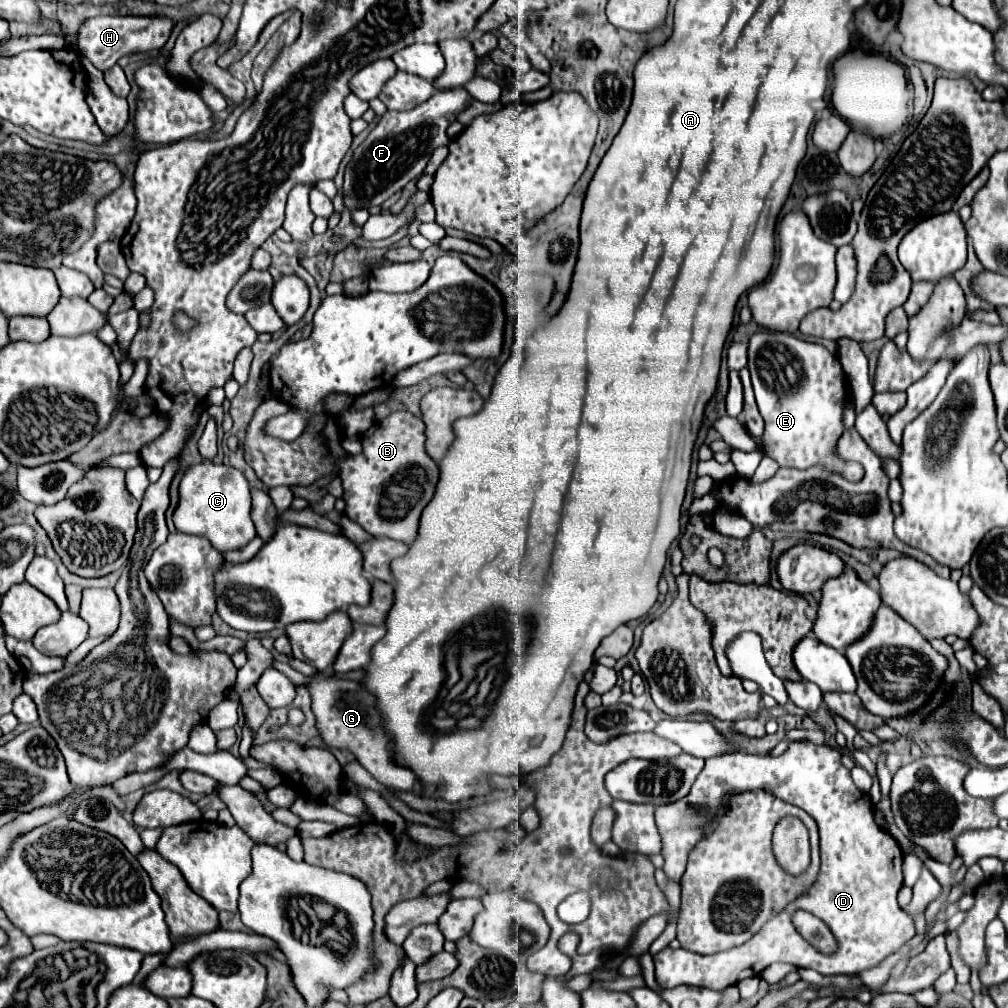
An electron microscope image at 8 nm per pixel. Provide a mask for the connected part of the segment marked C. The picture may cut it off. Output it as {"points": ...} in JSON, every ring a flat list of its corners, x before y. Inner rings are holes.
{"points":[[213,462,193,464,179,482,179,504,173,512,173,524,183,534,207,538,219,552,237,550,255,538,255,526,249,516,249,482,237,468]]}

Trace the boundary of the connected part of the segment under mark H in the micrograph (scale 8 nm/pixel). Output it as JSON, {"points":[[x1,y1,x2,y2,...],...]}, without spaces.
{"points":[[97,16,89,18,79,30,79,52,95,64,97,70,107,72,121,56,163,48,173,30,173,20,167,16]]}

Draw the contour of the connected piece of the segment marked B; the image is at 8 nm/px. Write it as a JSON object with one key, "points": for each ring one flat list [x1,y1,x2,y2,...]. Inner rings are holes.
{"points":[[393,412,383,422,373,424,361,440,363,452,355,456,355,460,339,460,337,462,337,476,343,484,343,500,345,500,345,514,357,522,367,534,373,538,391,538,403,544,411,544,417,536,417,524,421,510,435,494,435,486,439,480,437,462,425,456,425,424,421,418,413,416,411,412]]}

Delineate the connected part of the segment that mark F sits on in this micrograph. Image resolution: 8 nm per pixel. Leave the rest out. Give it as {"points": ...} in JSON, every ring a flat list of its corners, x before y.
{"points":[[437,90,427,102,407,112,385,112,379,124,369,132,369,136,355,148,353,158,345,168,343,182,343,206,347,210,381,206,389,196,399,192,409,180,415,180,423,174,423,168,429,162,429,156,435,148,449,144,445,134,447,126,457,120,457,114,463,112,473,98,463,90]]}

